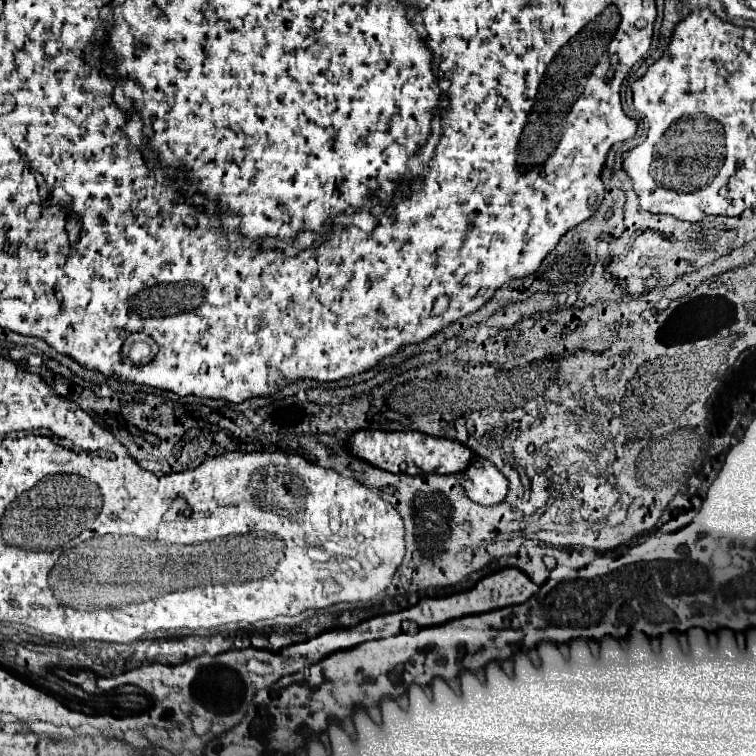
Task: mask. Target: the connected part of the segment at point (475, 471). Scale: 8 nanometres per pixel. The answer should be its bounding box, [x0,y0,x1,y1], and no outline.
[462,459,508,505]

